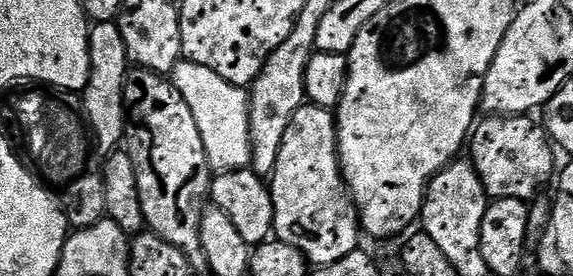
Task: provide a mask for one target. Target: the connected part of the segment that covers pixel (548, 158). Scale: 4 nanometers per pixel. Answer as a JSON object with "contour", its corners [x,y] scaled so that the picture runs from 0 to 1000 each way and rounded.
{"contour":[[[855,417],[841,431],[848,438],[836,435],[829,449],[817,511],[817,569],[845,663],[850,717],[901,721],[925,736],[944,703],[939,696],[958,663],[960,638],[962,656],[969,638],[969,543],[951,464],[941,442],[937,453],[932,431],[925,417]]]}

